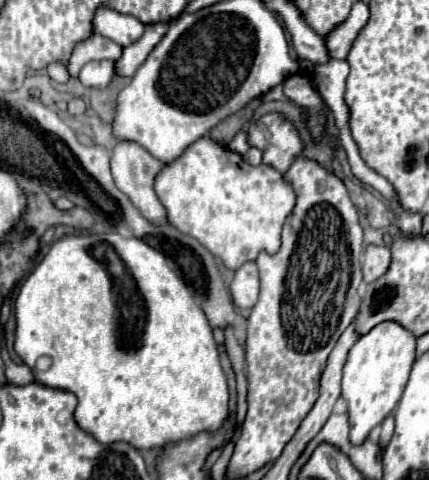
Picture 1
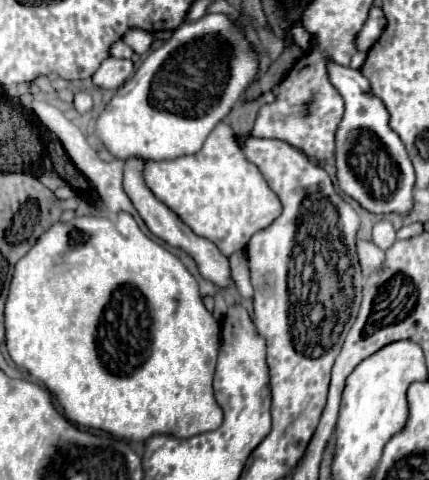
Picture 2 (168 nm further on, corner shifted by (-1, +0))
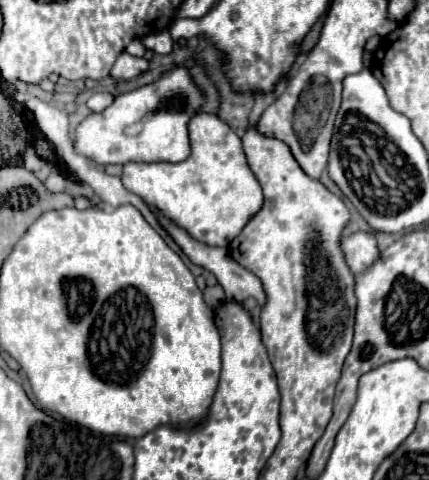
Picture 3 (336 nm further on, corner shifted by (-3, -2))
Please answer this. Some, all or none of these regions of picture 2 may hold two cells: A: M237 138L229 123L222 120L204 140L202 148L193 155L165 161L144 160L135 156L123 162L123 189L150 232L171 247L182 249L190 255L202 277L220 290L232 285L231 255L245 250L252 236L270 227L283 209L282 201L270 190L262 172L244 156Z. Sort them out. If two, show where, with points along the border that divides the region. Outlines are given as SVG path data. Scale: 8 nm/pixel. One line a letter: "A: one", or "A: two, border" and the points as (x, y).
A: two, border (146, 160), (143, 164), (143, 178), (151, 192), (192, 231), (207, 238), (228, 258)

